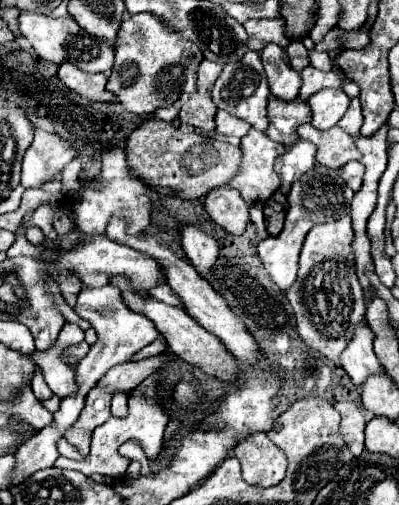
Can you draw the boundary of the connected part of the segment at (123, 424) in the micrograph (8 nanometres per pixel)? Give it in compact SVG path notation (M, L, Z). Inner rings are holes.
M151 374L129 398L129 416L127 418L109 418L103 426L95 428L93 432L93 442L91 442L91 452L87 456L87 460L75 461L63 456L55 461L54 466L61 469L76 470L83 474L91 474L91 472L99 472L103 476L121 477L125 474L131 460L121 456L118 448L129 438L135 438L141 442L145 454L149 460L157 458L157 454L161 452L163 446L163 432L165 426L169 422L169 414L165 410L163 404L159 404L159 392L155 388L155 384L159 382L159 374Z

